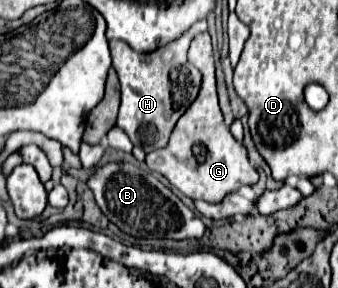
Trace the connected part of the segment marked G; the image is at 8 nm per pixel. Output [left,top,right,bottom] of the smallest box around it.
[145,33,259,203]

